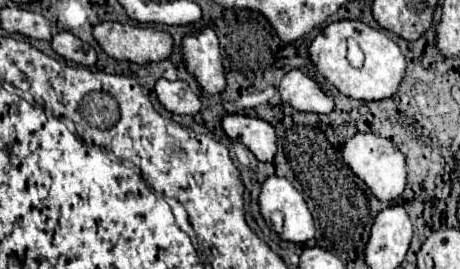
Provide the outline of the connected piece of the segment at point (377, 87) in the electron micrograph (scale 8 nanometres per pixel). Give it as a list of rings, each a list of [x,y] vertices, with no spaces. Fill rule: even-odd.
[[[362,21],[330,23],[310,45],[310,59],[316,69],[346,97],[356,101],[382,101],[396,95],[406,75],[406,57],[400,47],[382,31],[364,25]],[[354,39],[364,51],[364,65],[354,69],[346,59],[346,41]]]

